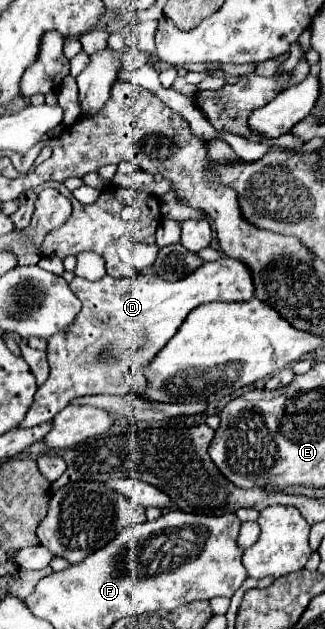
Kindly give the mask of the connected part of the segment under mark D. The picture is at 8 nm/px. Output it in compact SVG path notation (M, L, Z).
M222 255L218 261L204 263L192 275L180 281L164 281L154 273L140 273L128 279L114 279L110 275L104 275L98 281L74 277L70 283L70 289L82 301L82 311L62 333L56 333L54 337L46 339L50 377L42 387L38 387L34 395L34 403L20 427L34 427L34 425L52 421L62 407L66 407L72 399L82 395L144 393L146 391L144 371L148 369L150 361L160 353L160 349L176 335L176 331L180 329L188 313L198 305L204 305L210 301L246 301L254 295L254 281L250 277L250 269L246 269L242 261Z

